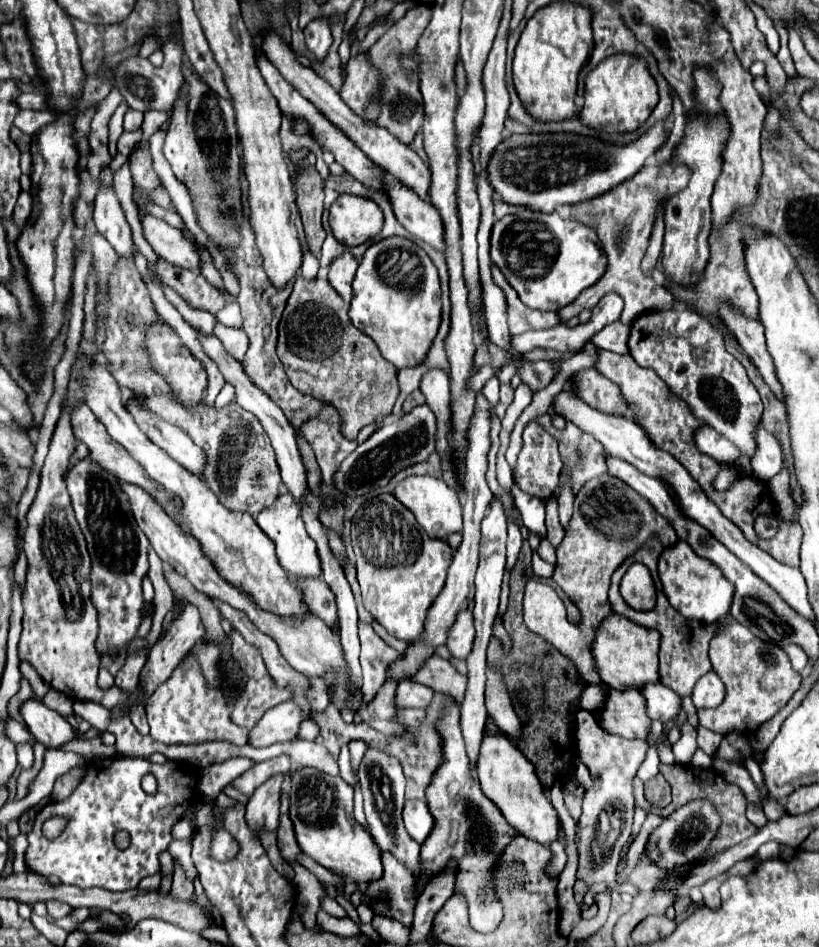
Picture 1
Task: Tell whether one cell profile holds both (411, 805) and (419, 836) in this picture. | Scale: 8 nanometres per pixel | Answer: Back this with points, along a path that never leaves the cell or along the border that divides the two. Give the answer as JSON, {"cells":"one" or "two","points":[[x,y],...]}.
{"cells":"one","points":[[412,815]]}

